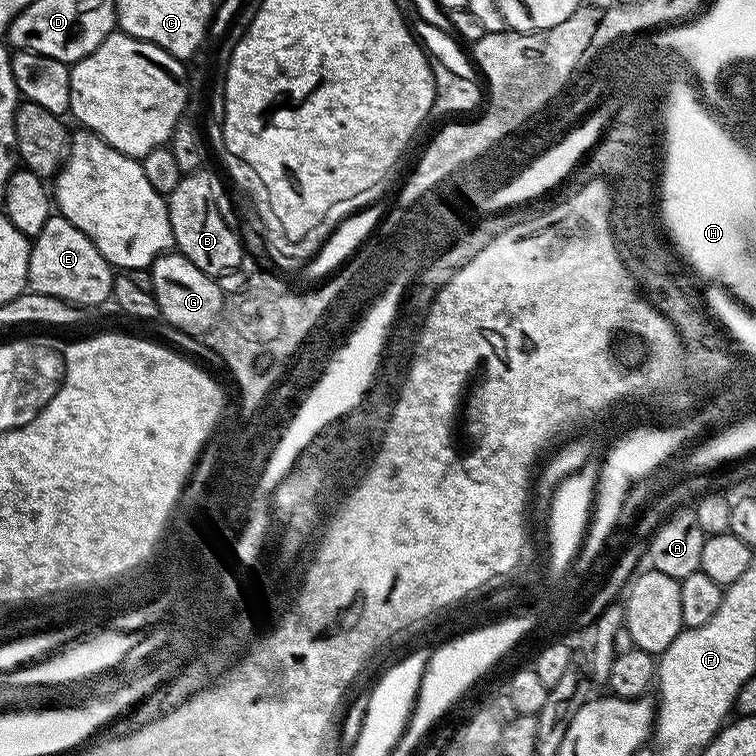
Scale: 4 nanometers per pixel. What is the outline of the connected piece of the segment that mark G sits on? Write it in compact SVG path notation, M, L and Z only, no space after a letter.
M179 250L160 253L150 271L154 278L152 296L157 300L162 320L192 336L203 337L207 334L220 316L220 308L224 304L225 293L220 291L219 283L198 270L198 266L194 266L194 262L190 262L190 258L183 256Z

